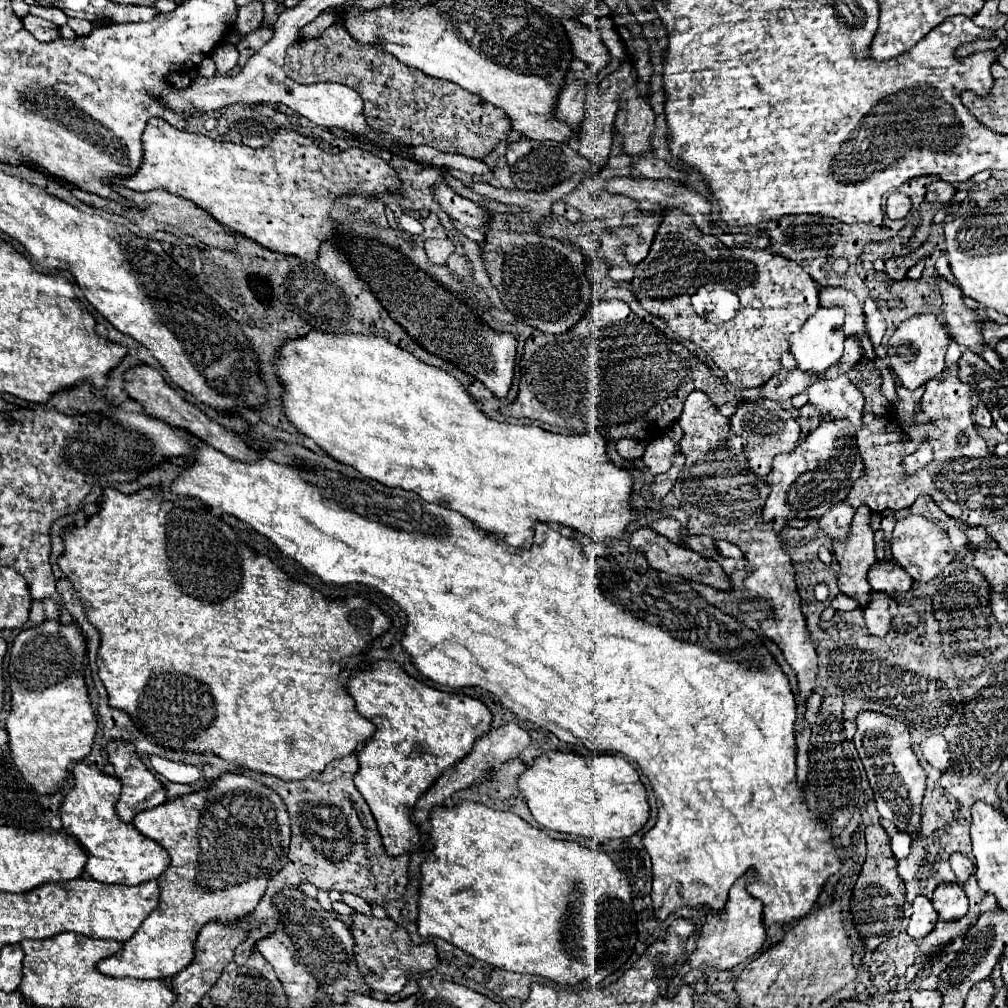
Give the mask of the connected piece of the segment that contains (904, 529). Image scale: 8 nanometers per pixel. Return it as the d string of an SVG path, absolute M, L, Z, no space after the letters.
M913 514L899 518L895 522L893 538L891 538L891 552L893 552L893 558L897 560L897 564L907 568L907 572L913 580L921 580L921 582L933 580L955 558L955 548L949 540L945 528L937 526L935 522L931 522L923 516L913 516Z

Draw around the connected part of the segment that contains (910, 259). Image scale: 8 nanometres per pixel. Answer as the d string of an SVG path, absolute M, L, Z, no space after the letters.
M915 250L915 252L911 252L911 254L907 254L907 256L899 256L899 258L889 258L889 260L885 260L885 272L893 278L893 280L903 280L905 278L905 274L907 274L907 270L919 260L919 258L923 258L925 256L925 250Z

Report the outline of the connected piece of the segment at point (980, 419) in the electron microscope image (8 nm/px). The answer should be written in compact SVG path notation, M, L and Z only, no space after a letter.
M979 402L979 404L975 406L975 422L977 422L979 426L991 426L991 424L993 424L991 414L989 414L989 410L985 408L983 402Z

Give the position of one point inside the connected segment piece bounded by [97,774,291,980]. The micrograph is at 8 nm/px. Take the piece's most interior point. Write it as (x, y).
(219, 872)

